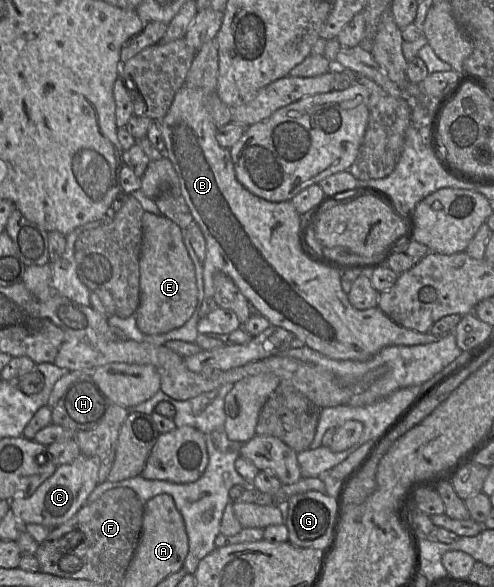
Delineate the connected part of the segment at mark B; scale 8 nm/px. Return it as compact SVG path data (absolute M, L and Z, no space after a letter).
M184 85L175 94L172 104L169 107L165 116L160 121L155 122L159 127L161 136L165 144L165 155L163 157L169 159L172 163L178 177L178 185L181 195L183 196L192 214L193 221L200 228L206 242L206 255L205 259L202 261L203 287L206 298L212 298L214 300L214 275L217 272L222 272L233 280L241 293L246 297L248 302L253 305L253 307L255 308L255 312L261 314L266 319L268 319L271 325L279 326L286 329L287 331L294 334L294 336L296 337L296 341L301 341L313 350L316 350L321 354L335 360L367 361L387 346L422 345L436 342L440 338L432 335L429 332L421 333L400 326L392 319L390 319L380 308L378 308L378 306L366 310L359 310L350 303L347 294L343 291L341 286L342 279L340 271L344 270L315 258L309 252L306 244L306 236L302 235L301 215L297 212L291 202L269 202L250 193L237 180L230 151L224 147L221 147L217 142L216 134L218 129L209 112L208 98L201 89L190 88Z

